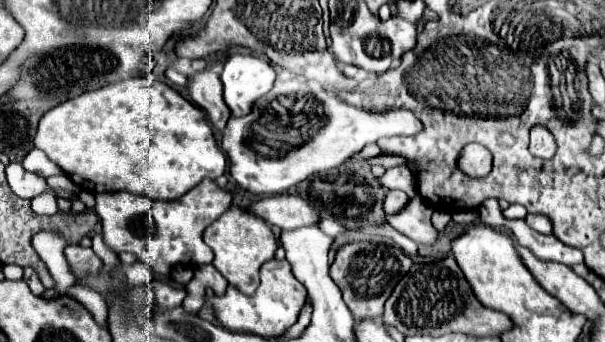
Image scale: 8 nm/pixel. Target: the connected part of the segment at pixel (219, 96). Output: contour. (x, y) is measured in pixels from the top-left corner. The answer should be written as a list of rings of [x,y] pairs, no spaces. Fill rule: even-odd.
[[[213,70],[195,72],[193,76],[189,76],[187,90],[191,100],[209,114],[211,124],[217,130],[223,130],[225,122],[229,120],[229,112],[227,104],[223,102],[223,86],[219,82],[219,76]]]

